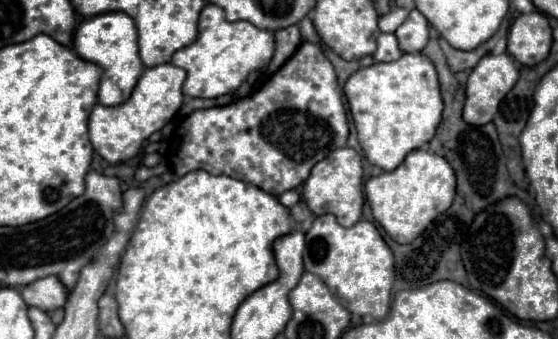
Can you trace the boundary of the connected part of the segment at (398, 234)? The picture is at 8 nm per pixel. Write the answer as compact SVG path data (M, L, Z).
M412 150L396 170L382 172L366 182L366 198L376 222L398 244L414 242L430 222L452 206L454 196L456 174L450 162L430 150Z

